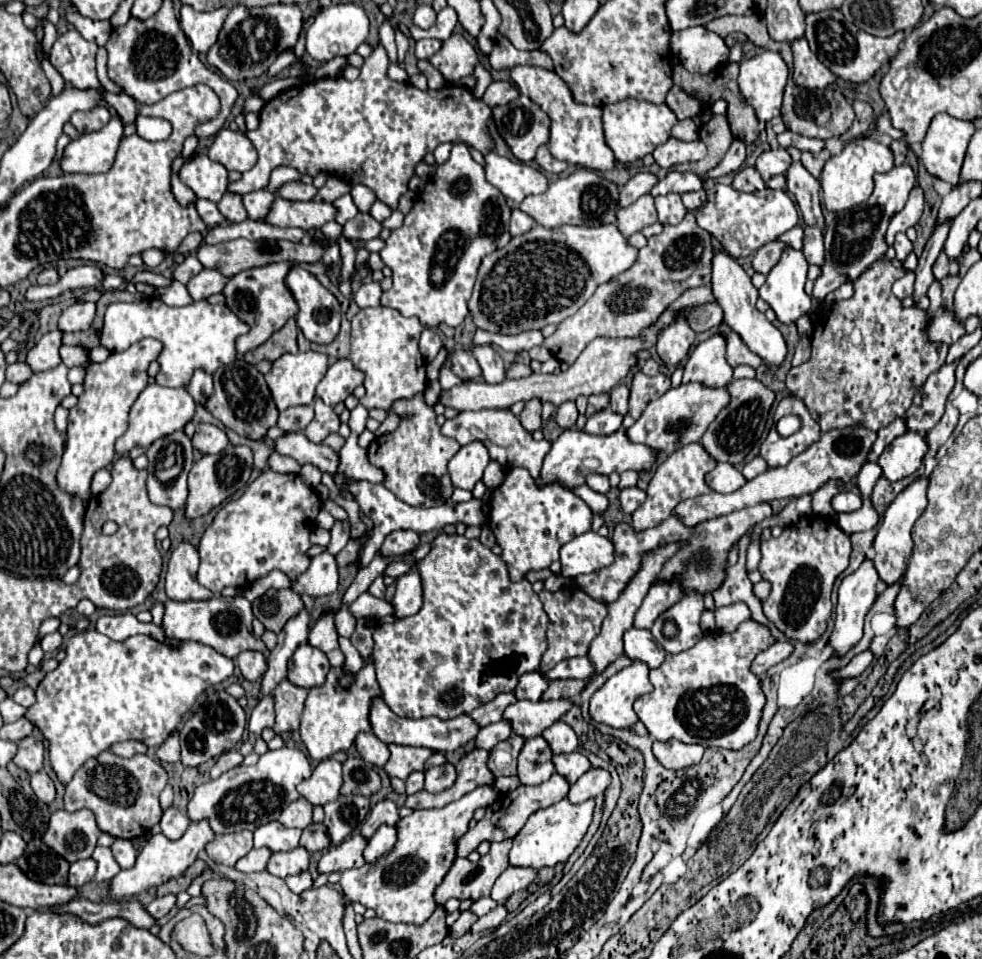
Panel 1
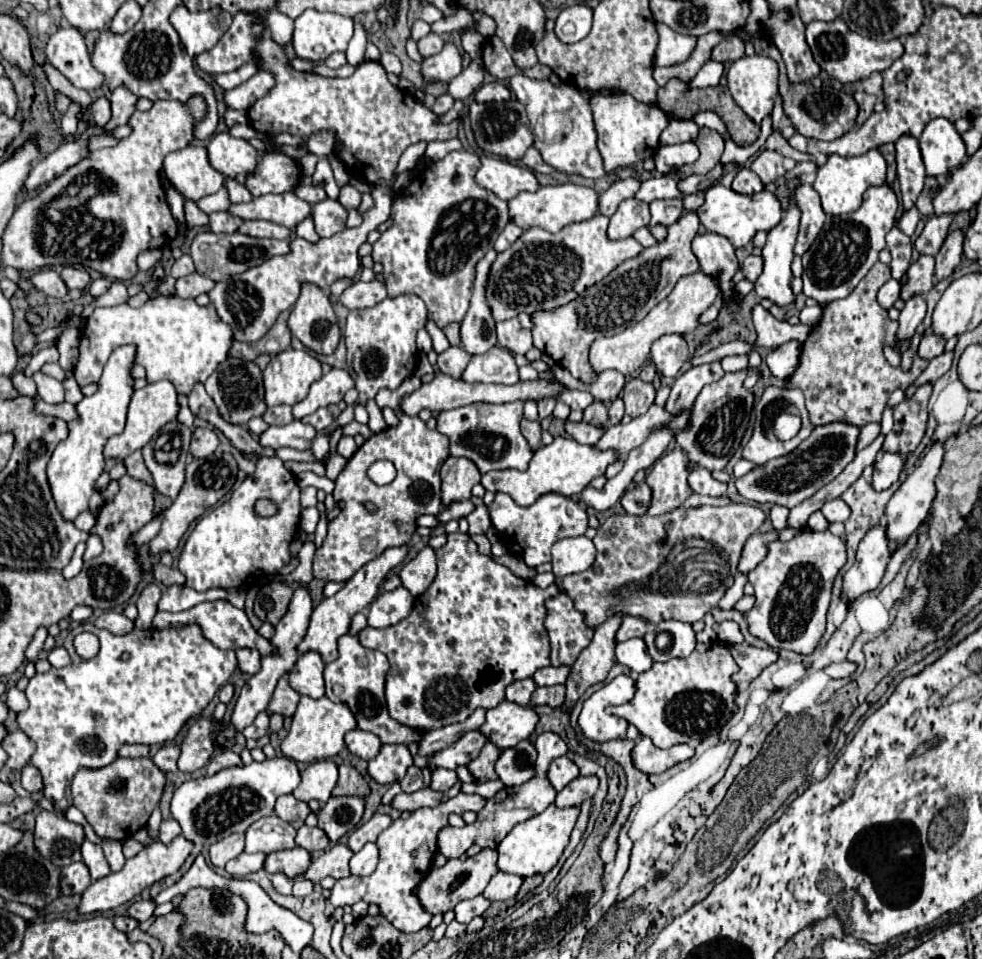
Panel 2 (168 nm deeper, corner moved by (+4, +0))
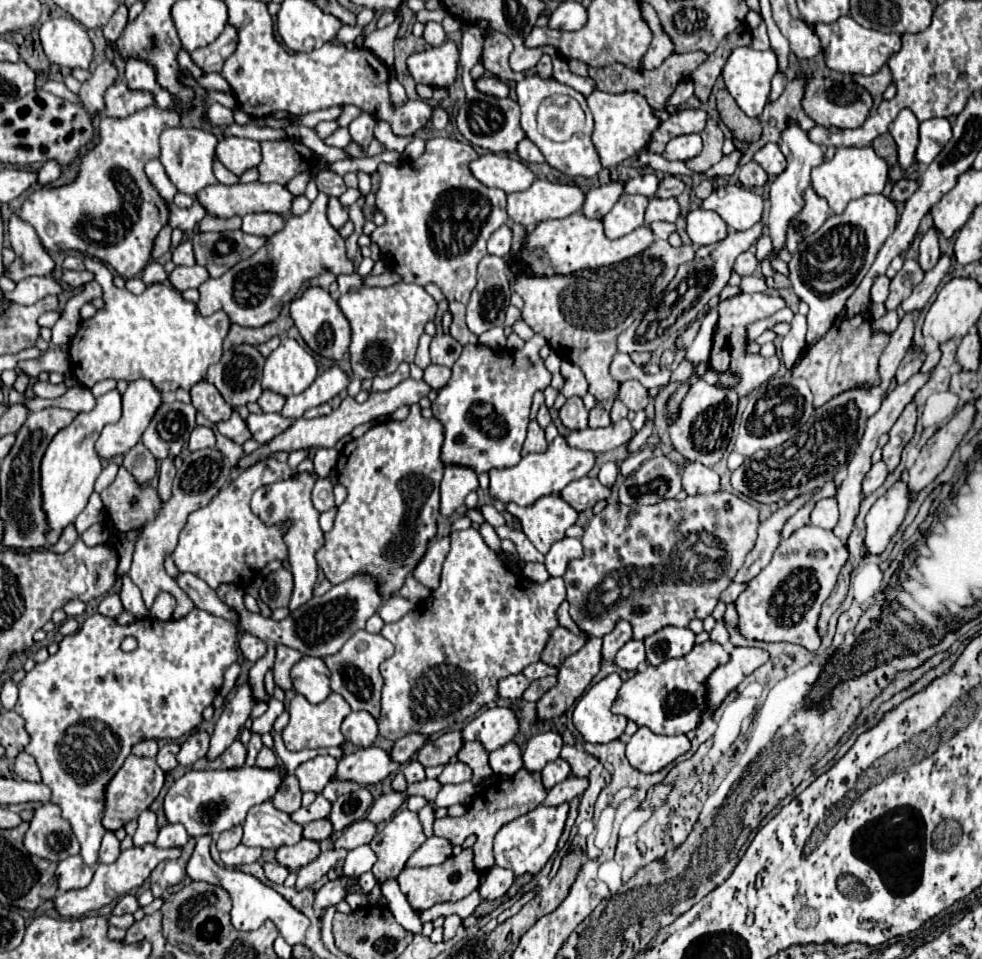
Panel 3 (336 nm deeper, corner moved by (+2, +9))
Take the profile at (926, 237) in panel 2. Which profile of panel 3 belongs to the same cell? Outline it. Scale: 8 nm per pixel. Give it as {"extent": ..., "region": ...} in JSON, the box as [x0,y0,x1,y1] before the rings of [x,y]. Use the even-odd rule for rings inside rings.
{"extent":[919,228,941,272],"region":[[[931,228],[923,238],[921,238],[921,250],[919,250],[919,266],[923,268],[923,272],[927,272],[929,268],[933,268],[941,256],[939,252],[939,236],[937,230]]]}

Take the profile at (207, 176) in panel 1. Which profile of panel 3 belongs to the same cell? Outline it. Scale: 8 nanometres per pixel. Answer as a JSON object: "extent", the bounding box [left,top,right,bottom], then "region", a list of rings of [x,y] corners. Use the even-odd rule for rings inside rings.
{"extent":[161,128,217,196],"region":[[[167,128],[161,134],[161,164],[169,176],[169,180],[175,184],[175,188],[183,194],[195,196],[199,190],[203,190],[209,184],[217,184],[217,178],[213,176],[213,160],[215,160],[215,146],[217,138],[211,132],[205,132],[201,128]]]}

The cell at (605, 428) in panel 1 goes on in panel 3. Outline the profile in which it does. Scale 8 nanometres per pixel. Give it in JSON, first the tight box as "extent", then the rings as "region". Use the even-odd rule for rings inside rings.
{"extent":[559,396,587,430],"region":[[[573,396],[573,398],[569,398],[565,404],[563,404],[563,408],[559,410],[559,418],[561,418],[561,422],[569,428],[569,430],[583,430],[585,426],[587,426],[587,410],[585,410],[585,406],[583,406],[583,402],[581,402],[581,398],[579,396]]]}

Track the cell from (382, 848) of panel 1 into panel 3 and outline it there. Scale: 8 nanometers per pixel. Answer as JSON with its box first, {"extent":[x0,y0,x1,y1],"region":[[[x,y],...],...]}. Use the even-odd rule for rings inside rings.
{"extent":[343,844,377,878],"region":[[[365,844],[365,846],[359,846],[359,848],[355,848],[355,850],[349,850],[347,860],[345,860],[345,864],[343,864],[343,872],[345,872],[345,876],[349,876],[349,878],[359,878],[361,874],[369,872],[375,862],[377,862],[375,852]]]}

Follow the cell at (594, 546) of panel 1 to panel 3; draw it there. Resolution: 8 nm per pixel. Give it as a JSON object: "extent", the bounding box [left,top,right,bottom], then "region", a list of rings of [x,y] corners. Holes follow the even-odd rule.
{"extent":[545,538,583,576],"region":[[[563,538],[551,546],[545,554],[545,568],[551,576],[563,576],[567,570],[567,562],[581,558],[583,546],[577,538]]]}

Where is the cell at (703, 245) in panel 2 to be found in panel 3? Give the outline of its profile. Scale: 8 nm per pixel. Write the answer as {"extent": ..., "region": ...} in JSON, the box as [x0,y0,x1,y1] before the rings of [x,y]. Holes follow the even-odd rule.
{"extent":[687,208,727,248],"region":[[[697,208],[687,214],[687,234],[693,240],[693,246],[699,248],[703,244],[723,240],[727,236],[727,224],[721,220],[721,216],[717,216],[717,212]]]}

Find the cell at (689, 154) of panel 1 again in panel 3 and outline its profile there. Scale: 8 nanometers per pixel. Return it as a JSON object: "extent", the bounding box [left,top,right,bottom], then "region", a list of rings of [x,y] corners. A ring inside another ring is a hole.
{"extent":[663,134,701,160],"region":[[[689,134],[689,136],[677,136],[673,138],[665,152],[663,158],[667,160],[689,160],[701,152],[701,136],[699,134]]]}

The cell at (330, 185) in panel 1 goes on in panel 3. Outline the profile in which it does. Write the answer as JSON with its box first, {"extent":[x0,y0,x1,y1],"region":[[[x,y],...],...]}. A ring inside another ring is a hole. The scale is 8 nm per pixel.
{"extent":[327,198,349,228],"region":[[[329,198],[329,208],[327,208],[327,216],[333,228],[341,228],[347,220],[349,220],[349,212],[347,208],[337,200],[337,198]]]}

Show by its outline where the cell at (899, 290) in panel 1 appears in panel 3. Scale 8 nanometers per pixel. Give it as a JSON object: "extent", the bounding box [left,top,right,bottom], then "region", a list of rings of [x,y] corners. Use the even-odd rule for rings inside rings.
{"extent":[871,276,889,304],"region":[[[879,276],[871,288],[871,302],[877,304],[877,302],[885,302],[885,298],[889,296],[889,278],[887,276]]]}

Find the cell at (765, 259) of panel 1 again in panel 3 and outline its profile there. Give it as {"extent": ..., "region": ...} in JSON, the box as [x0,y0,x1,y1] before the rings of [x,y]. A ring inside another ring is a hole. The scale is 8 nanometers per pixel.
{"extent":[733,252,757,276],"region":[[[743,252],[737,260],[735,260],[735,264],[733,264],[733,270],[739,274],[739,276],[751,276],[753,272],[755,272],[755,268],[757,268],[757,258],[755,258],[755,254],[753,252]]]}

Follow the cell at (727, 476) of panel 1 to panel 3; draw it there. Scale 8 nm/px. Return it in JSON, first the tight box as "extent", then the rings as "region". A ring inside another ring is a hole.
{"extent":[683,462,719,496],"region":[[[691,462],[685,466],[685,472],[683,472],[683,490],[689,496],[717,492],[719,490],[719,476],[713,472],[713,468]]]}

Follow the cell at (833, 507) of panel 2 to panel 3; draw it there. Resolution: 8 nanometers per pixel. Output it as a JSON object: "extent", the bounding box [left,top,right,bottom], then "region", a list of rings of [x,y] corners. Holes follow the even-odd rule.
{"extent":[809,498,839,530],"region":[[[823,498],[815,504],[811,516],[809,516],[813,526],[833,530],[837,520],[839,520],[839,510],[837,510],[837,500],[835,498]]]}

